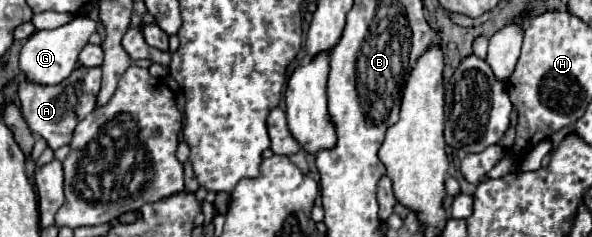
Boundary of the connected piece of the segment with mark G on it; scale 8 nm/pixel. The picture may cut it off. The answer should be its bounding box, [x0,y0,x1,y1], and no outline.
[20,17,96,85]

